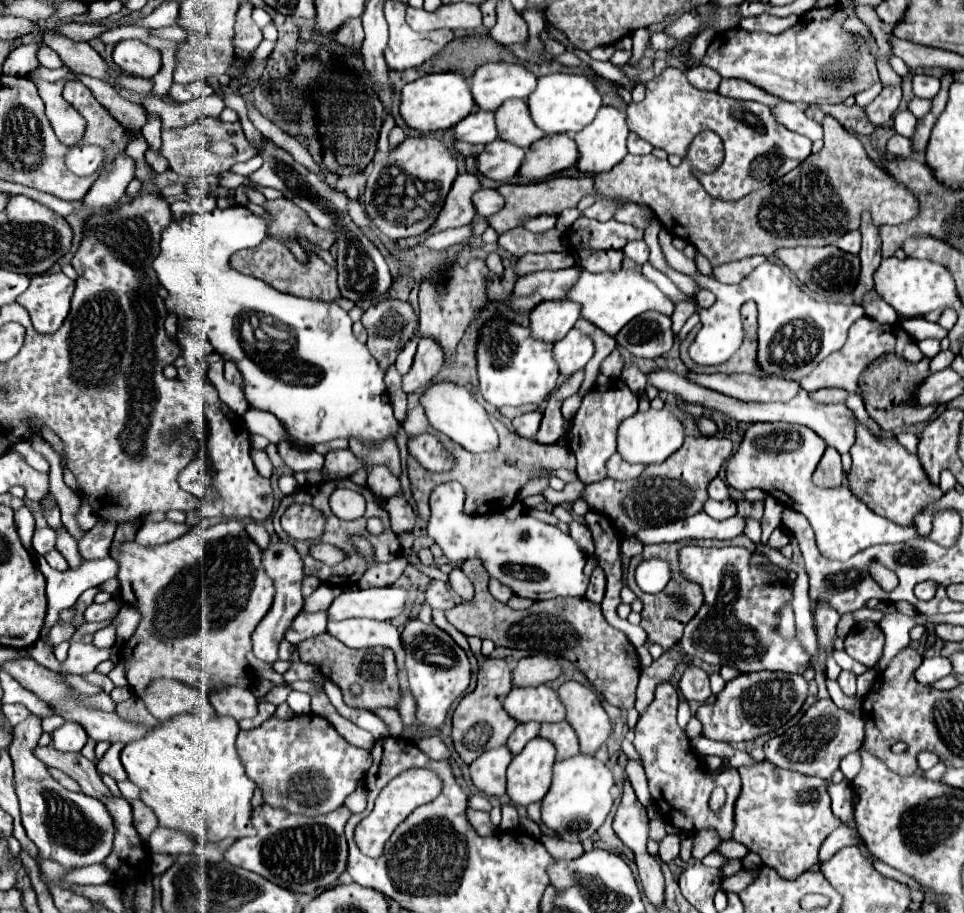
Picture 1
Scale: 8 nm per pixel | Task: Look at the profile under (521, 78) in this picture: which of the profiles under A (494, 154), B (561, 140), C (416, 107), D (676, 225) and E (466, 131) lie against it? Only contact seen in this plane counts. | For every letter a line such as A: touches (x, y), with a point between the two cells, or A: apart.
A: apart
B: apart
C: touches (472, 93)
D: apart
E: touches (485, 109)

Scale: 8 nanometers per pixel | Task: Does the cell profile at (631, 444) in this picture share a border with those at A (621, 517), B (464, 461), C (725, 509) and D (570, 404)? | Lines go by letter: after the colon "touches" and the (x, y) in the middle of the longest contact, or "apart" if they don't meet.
A: touches (669, 455)
B: apart
C: apart
D: apart

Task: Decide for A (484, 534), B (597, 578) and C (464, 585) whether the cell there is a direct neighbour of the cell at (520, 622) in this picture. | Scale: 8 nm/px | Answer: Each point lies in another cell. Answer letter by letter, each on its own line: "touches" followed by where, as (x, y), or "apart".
A: touches (558, 596)
B: touches (590, 600)
C: touches (471, 582)

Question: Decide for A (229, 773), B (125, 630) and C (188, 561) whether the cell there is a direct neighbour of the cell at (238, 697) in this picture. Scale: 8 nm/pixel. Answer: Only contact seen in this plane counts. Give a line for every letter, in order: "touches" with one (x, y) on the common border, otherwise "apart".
A: touches (227, 715)
B: apart
C: touches (229, 685)

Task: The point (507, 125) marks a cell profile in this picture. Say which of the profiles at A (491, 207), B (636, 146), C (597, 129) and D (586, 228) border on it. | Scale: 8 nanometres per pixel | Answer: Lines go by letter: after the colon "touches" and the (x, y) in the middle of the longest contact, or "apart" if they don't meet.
A: apart
B: apart
C: apart
D: apart

